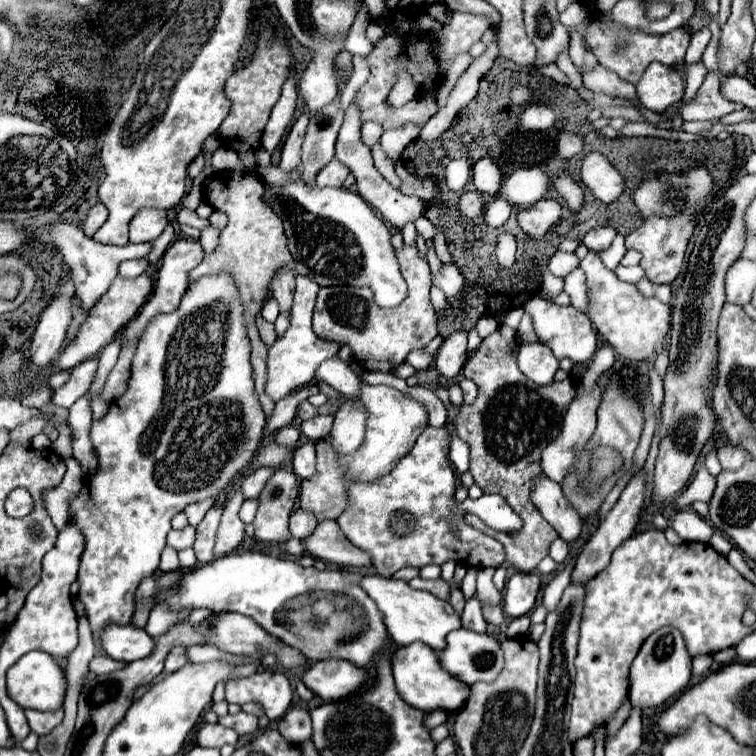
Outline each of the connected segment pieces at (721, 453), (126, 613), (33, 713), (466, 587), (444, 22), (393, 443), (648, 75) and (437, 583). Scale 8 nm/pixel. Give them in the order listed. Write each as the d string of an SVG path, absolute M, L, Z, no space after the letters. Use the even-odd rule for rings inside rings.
M726 444L726 446L718 448L718 460L724 470L738 470L748 460L748 452L738 446Z
M230 272L202 276L186 288L174 312L158 314L146 326L132 358L128 390L110 404L104 418L94 420L90 426L90 442L98 456L98 468L72 498L68 524L78 526L86 540L76 582L80 584L78 598L86 608L98 656L106 656L100 646L100 632L108 624L132 622L136 588L156 572L166 546L166 534L172 528L172 516L188 504L218 496L254 458L264 440L266 414L254 392L250 350L244 304L234 276Z
M26 710L26 718L30 724L30 730L36 732L38 736L50 734L64 718L64 712L38 712L38 710Z
M468 568L466 578L464 578L462 586L460 586L460 590L464 592L464 598L466 598L466 600L470 600L470 598L474 596L474 592L476 592L476 574L478 574L476 568Z
M440 2L422 4L422 8L414 6L414 4L406 6L406 8L398 8L394 12L394 18L390 20L390 24L386 24L384 36L372 44L372 52L366 56L366 60L370 64L370 78L366 80L364 86L360 86L360 90L354 96L354 102L360 108L362 122L366 122L366 120L378 122L384 130L400 128L400 126L404 126L408 122L412 122L412 124L422 128L438 112L438 104L436 104L436 88L438 88L438 84L436 84L436 80L444 78L446 70L450 68L450 64L454 60L454 56L460 54L460 52L470 52L472 44L476 44L484 36L484 32L488 28L492 28L488 16L448 10ZM410 34L418 36L420 40L424 40L428 44L428 58L422 64L416 64L414 58L408 52L406 38ZM400 70L406 70L412 76L412 80L418 86L418 92L416 92L414 100L410 100L406 106L390 108L386 104L386 98L388 98L388 94L390 94Z
M362 382L360 398L358 398L366 412L366 436L362 446L344 456L332 448L330 436L316 442L316 474L300 484L300 508L308 510L316 516L318 522L322 520L336 520L346 508L346 482L372 482L386 476L396 464L410 452L414 440L426 428L426 408L416 400L402 396L398 390L390 386L370 386Z
M652 62L636 84L636 96L644 108L664 112L684 96L684 78L672 66Z
M418 576L418 578L414 578L414 580L410 582L410 586L412 586L412 588L420 588L420 590L428 590L428 592L432 592L434 596L438 596L438 598L442 598L442 600L446 600L446 598L448 598L448 592L450 592L448 582L444 582L442 578L438 578L438 580L422 580L422 578Z

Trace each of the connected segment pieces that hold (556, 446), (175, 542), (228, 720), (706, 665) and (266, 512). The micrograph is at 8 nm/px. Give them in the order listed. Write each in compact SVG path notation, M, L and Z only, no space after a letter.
M594 384L590 392L582 392L578 394L566 414L564 414L564 424L562 424L562 432L546 446L546 452L542 452L542 472L546 476L550 476L554 482L562 482L564 476L568 474L570 466L574 464L574 456L578 452L578 448L582 448L582 444L586 444L586 440L594 434L594 424L596 424L596 408L600 404L600 394L602 394L602 388L600 384Z
M186 526L184 530L172 530L168 534L168 546L174 548L176 552L190 548L192 544L194 544L194 528L192 526Z
M238 712L238 714L234 714L234 716L228 714L228 716L220 718L220 724L238 730L240 736L252 734L252 732L258 730L258 718L256 718L254 714L246 714L246 712Z
M696 656L692 660L692 674L694 676L704 676L712 668L712 664L714 664L712 656Z
M276 468L258 496L258 512L254 520L258 542L282 544L290 538L288 518L298 498L298 478L286 468Z

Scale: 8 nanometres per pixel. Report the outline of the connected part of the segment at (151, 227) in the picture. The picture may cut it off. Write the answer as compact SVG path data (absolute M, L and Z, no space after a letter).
M142 208L130 220L130 242L154 242L168 224L168 212L160 208Z

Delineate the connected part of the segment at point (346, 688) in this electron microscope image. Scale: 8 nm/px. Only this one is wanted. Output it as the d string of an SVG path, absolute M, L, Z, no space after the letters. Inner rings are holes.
M320 660L306 670L302 680L324 702L334 702L362 690L368 674L346 660Z

